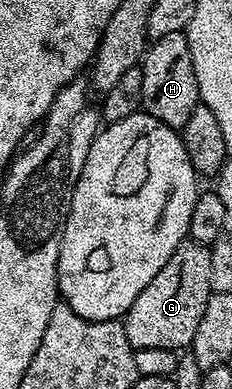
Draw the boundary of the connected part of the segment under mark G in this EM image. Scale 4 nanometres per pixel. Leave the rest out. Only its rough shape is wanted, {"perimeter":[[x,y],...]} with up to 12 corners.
{"perimeter":[[186,241],[123,317],[134,351],[180,352],[214,294],[212,250]]}

